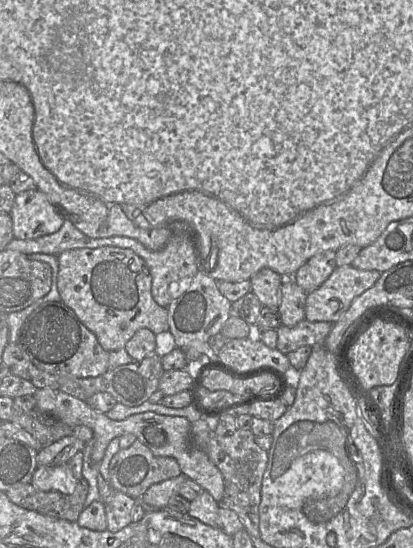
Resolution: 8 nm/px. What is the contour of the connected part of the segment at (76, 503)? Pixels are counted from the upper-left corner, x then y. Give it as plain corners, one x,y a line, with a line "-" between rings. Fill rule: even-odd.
80,479
72,494
64,495
58,501
39,508
41,514
77,522
80,513
84,509
84,502
89,491
88,482

